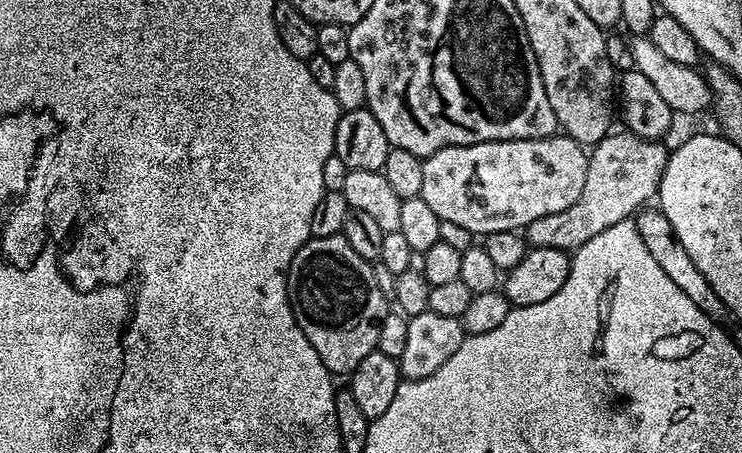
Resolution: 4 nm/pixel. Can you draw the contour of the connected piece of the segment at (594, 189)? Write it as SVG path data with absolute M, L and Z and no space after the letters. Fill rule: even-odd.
M621 130L609 131L608 135L603 136L596 145L588 152L588 169L586 170L586 182L582 186L582 194L578 194L578 202L566 210L558 210L558 214L550 214L530 222L522 229L522 236L531 247L534 248L553 248L572 254L577 248L581 248L594 234L602 234L610 226L618 222L629 219L638 209L649 203L648 200L657 195L662 174L666 170L670 152L666 147L663 148L659 139L644 139L634 133Z

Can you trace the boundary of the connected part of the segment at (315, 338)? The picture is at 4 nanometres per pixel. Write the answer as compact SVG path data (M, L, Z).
M342 234L309 238L292 259L288 272L288 301L292 303L292 313L302 334L306 334L310 346L318 350L318 358L322 358L322 362L333 374L351 374L362 362L362 358L366 358L366 354L377 351L378 330L390 311L390 300L378 288L372 267L369 261L363 260L348 245Z

